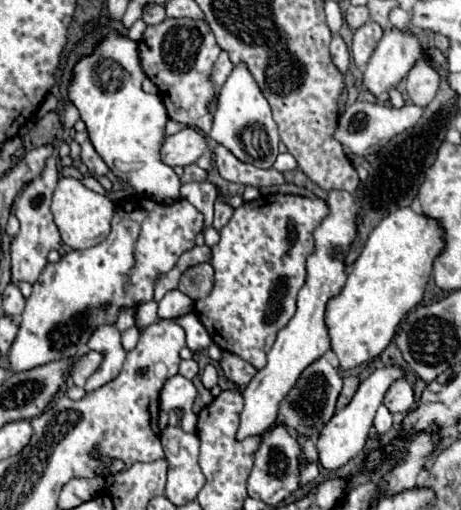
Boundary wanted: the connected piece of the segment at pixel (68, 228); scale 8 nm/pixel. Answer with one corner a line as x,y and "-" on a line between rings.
73,177
59,179
57,189
53,193
53,203
51,203
51,213
61,233
61,241
71,249
87,249
101,243
109,235
113,209
115,209
115,203
111,199
87,189
79,179
73,179

